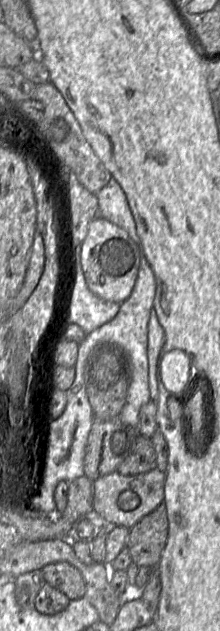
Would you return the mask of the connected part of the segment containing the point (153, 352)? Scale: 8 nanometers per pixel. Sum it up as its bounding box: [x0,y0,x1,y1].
[147,308,165,406]

